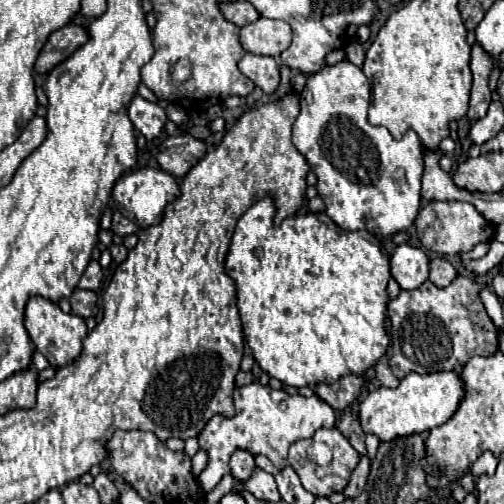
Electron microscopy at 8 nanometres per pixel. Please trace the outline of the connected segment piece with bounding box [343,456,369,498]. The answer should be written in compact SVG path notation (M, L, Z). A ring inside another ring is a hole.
M361 456L359 466L357 466L355 472L351 474L351 480L349 480L347 488L343 490L345 498L355 498L355 496L359 496L359 492L365 488L367 476L369 476L369 458L367 458L367 456Z

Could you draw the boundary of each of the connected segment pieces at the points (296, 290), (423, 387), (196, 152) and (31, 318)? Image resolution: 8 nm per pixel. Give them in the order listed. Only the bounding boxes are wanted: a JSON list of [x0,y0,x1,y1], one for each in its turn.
[[225,200,391,386],[359,372,463,442],[157,134,207,178],[25,296,87,366]]

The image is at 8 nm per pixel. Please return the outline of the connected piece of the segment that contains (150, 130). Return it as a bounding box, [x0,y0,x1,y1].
[129,96,167,140]

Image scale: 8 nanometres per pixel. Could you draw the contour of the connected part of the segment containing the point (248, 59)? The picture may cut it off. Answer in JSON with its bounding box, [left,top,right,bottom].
[239,54,279,94]

